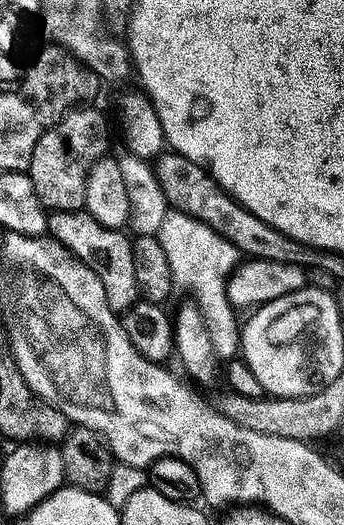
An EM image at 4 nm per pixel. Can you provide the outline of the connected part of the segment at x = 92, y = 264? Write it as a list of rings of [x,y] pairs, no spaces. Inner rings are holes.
[[[82,210],[80,212],[55,212],[49,217],[48,235],[59,241],[59,243],[68,248],[74,256],[78,256],[83,263],[91,270],[95,270],[95,274],[103,282],[103,286],[107,290],[107,302],[111,306],[111,310],[118,314],[124,314],[138,303],[139,293],[137,283],[135,282],[135,261],[133,259],[133,240],[125,237],[124,231],[116,232],[110,228],[99,226],[99,222],[95,222],[95,218],[91,218],[88,212]]]

